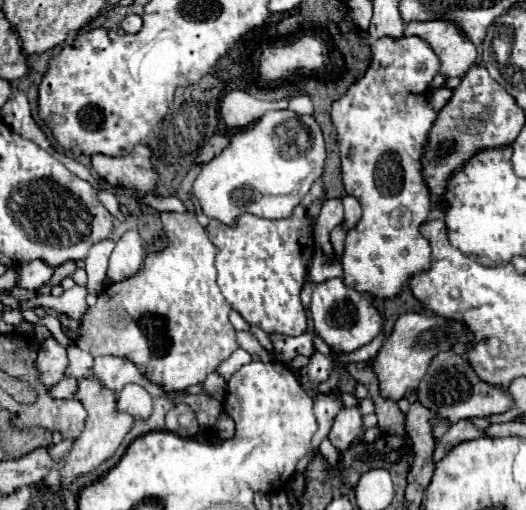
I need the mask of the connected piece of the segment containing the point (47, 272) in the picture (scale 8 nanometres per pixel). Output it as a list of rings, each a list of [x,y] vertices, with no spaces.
[[[42,261],[24,263],[24,265],[18,267],[18,283],[16,283],[16,287],[38,289],[40,285],[44,285],[52,277],[52,273],[54,273],[54,269],[50,269]]]

